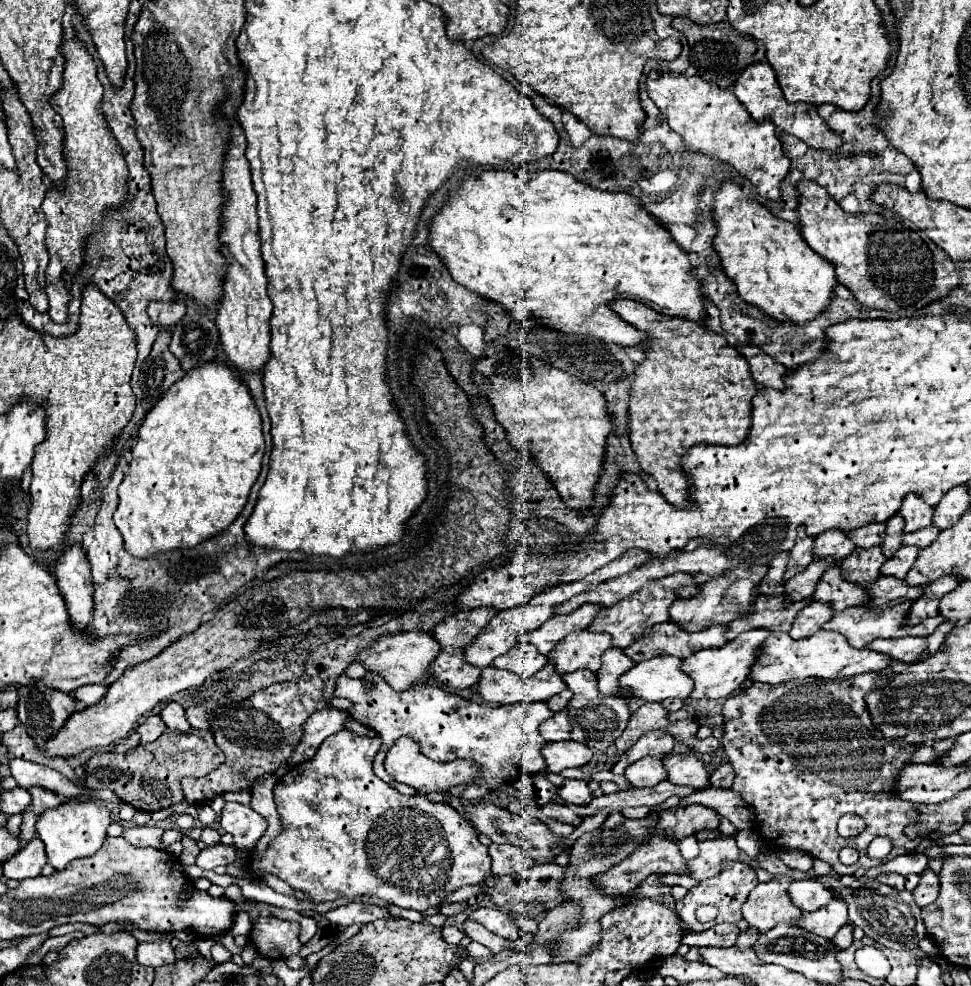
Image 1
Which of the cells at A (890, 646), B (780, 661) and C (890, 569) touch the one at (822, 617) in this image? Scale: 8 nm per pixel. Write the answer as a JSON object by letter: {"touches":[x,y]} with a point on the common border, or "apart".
{"A":"apart","B":{"touches":[803,637]},"C":"apart"}

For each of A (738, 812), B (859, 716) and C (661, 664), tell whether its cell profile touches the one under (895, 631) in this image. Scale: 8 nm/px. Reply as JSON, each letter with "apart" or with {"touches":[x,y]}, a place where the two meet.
{"A":"apart","B":"apart","C":"apart"}

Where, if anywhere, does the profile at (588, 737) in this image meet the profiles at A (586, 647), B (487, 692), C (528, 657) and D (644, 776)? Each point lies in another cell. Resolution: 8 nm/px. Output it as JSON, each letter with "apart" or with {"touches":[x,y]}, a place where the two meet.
{"A":{"touches":[580,669]},"B":{"touches":[564,681]},"C":"apart","D":"apart"}

